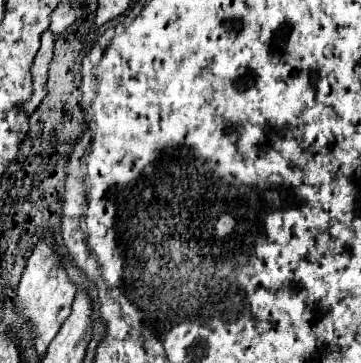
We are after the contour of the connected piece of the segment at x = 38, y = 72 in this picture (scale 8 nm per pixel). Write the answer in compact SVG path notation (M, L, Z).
M47 30L41 36L41 48L39 48L39 52L33 60L33 66L31 66L31 72L33 72L33 98L29 102L25 102L25 112L27 114L33 114L39 108L45 94L47 94L45 82L47 82L47 72L49 72L51 58L53 58L53 36Z

